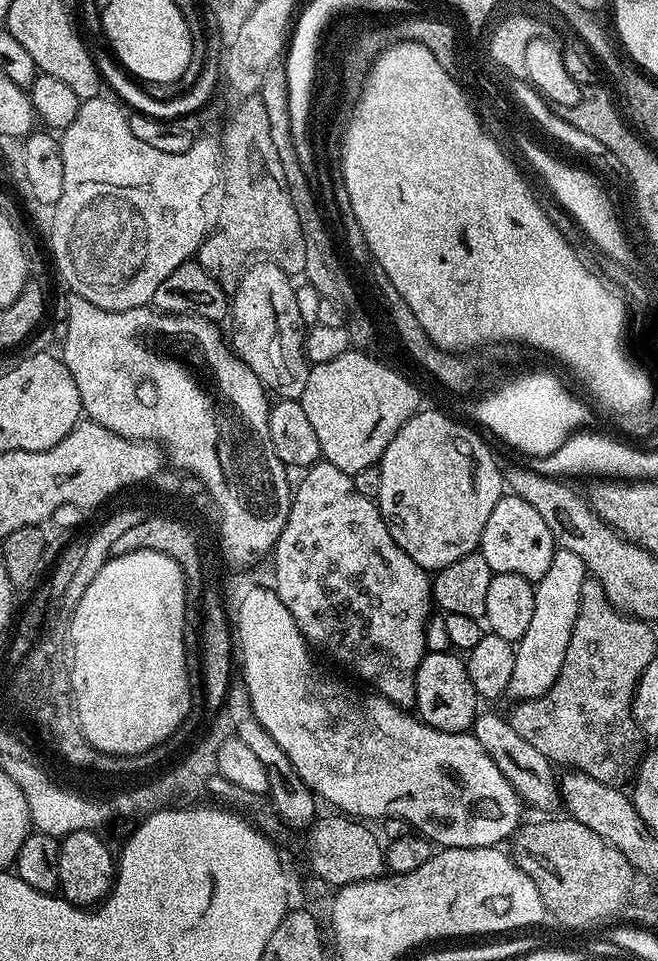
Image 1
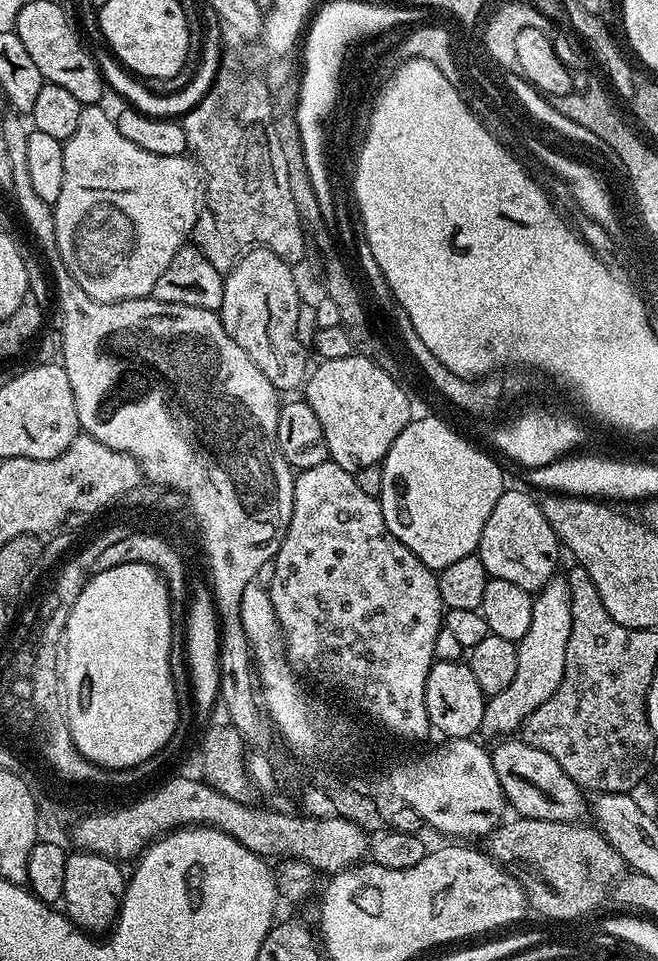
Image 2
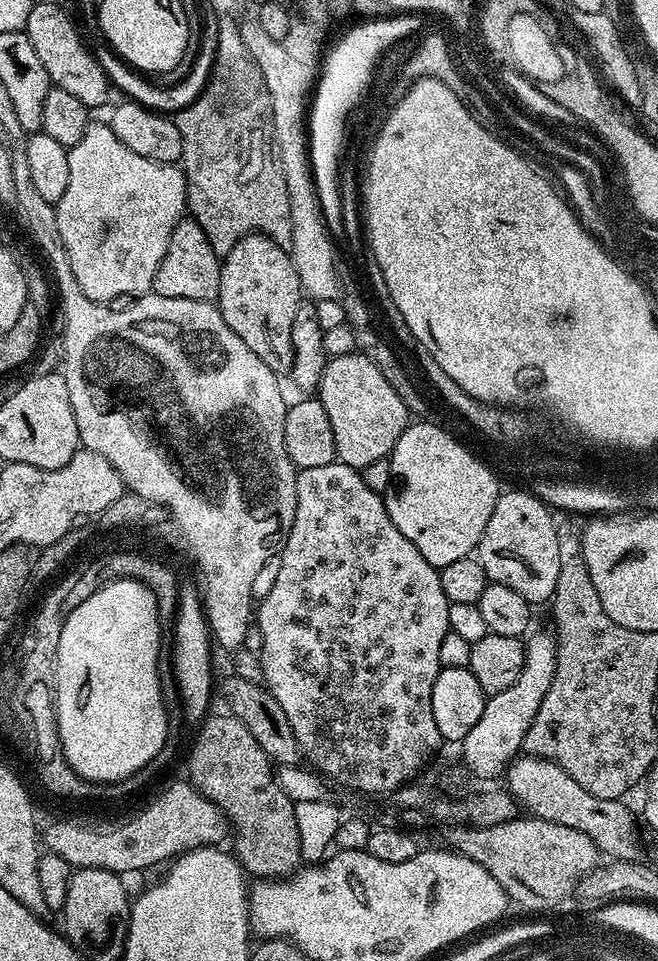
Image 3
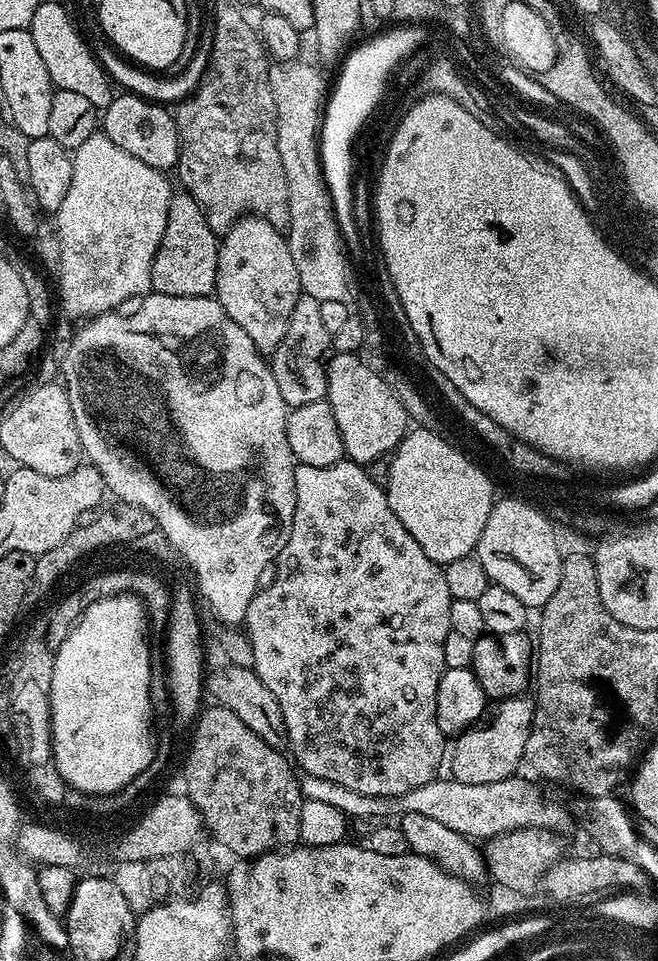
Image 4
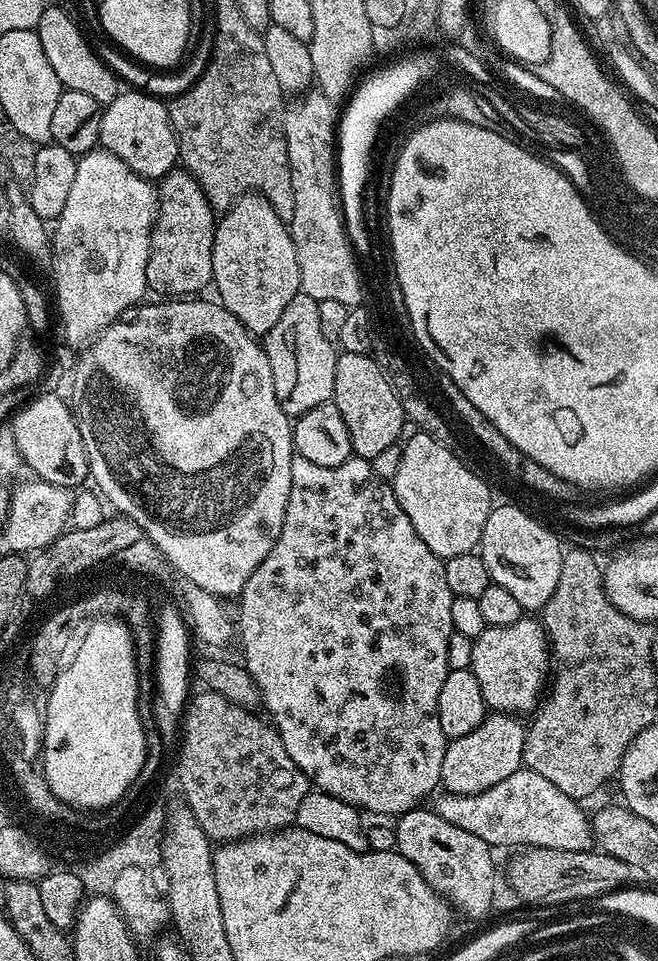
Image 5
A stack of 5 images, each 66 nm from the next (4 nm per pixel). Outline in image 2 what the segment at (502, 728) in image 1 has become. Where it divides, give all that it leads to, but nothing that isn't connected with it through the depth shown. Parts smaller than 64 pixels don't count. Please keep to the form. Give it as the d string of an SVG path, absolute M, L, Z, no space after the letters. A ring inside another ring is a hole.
M500 738L491 745L492 769L504 791L505 801L517 817L545 819L548 822L577 823L589 815L590 804L579 784L546 754L530 746L523 738Z

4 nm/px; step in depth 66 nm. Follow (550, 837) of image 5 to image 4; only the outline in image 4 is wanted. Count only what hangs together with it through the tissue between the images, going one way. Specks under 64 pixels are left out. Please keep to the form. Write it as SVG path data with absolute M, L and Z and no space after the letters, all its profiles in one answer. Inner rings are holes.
M303 775L299 779L302 797L310 801L325 802L334 808L338 808L348 818L378 818L374 820L388 820L399 818L406 813L418 812L441 824L445 827L462 834L468 839L478 842L486 842L498 835L510 833L518 829L544 829L552 833L564 834L569 824L572 824L571 813L567 807L548 800L532 783L522 779L522 776L515 775L509 779L502 779L500 782L492 783L460 783L457 780L446 777L437 778L426 783L425 786L418 786L415 790L407 791L406 794L392 796L374 796L358 794L357 791L347 790L344 786L329 782L324 778L317 778L313 775Z

